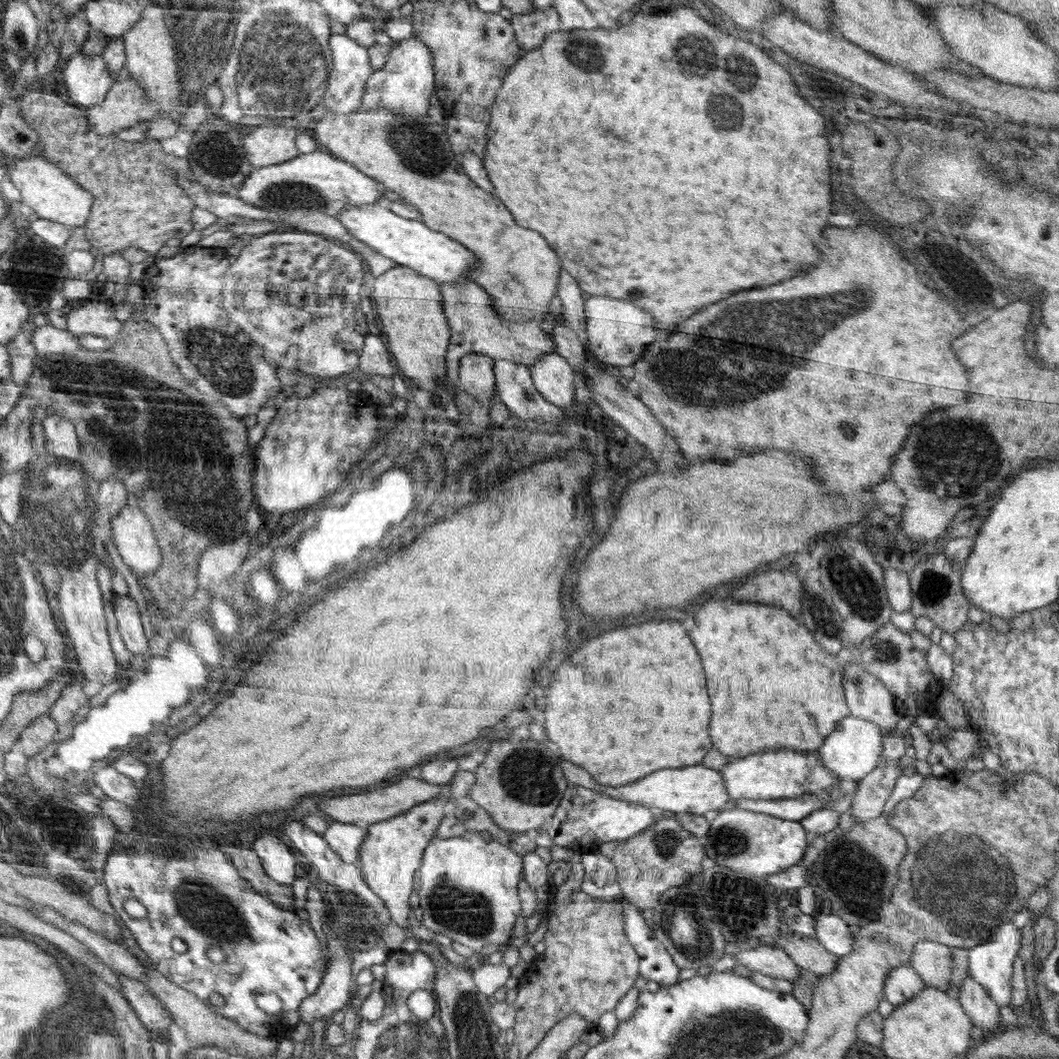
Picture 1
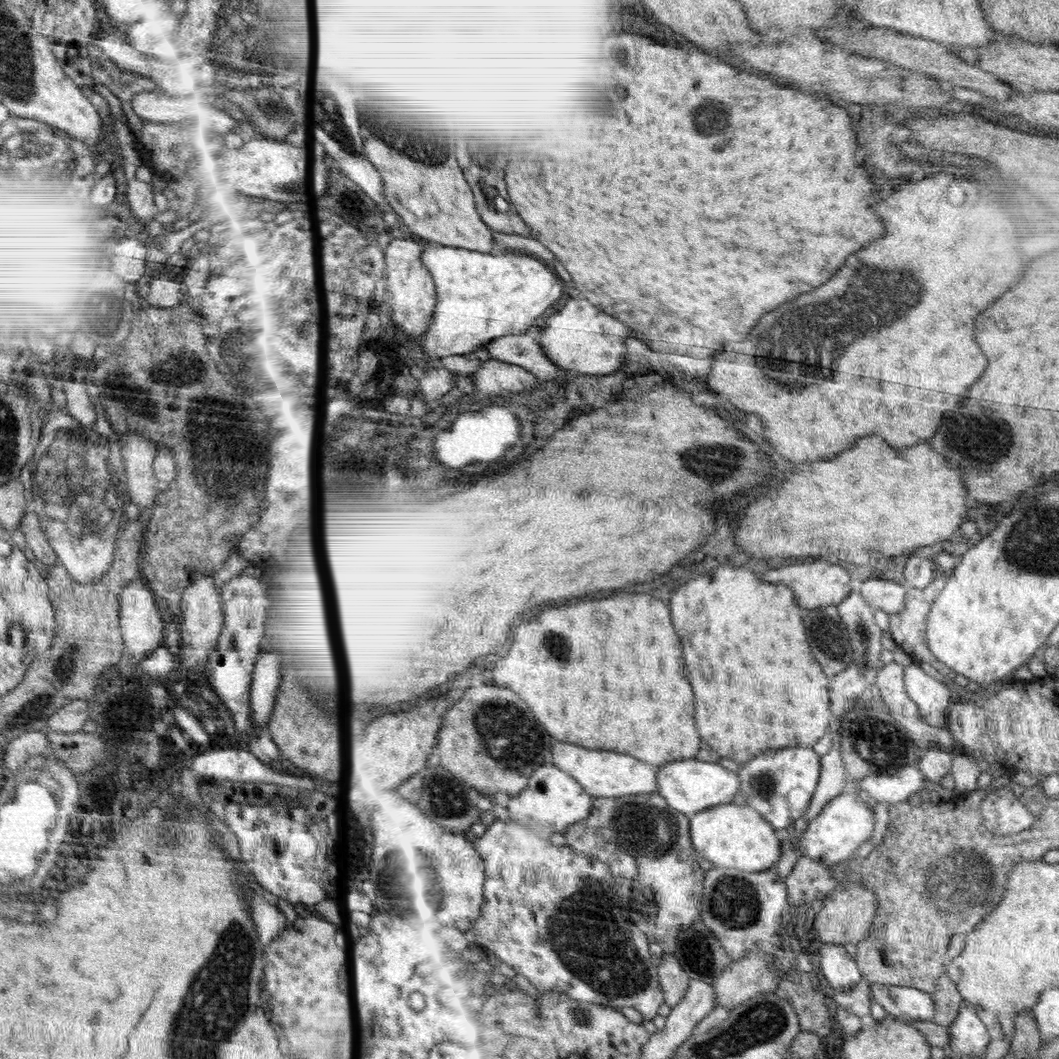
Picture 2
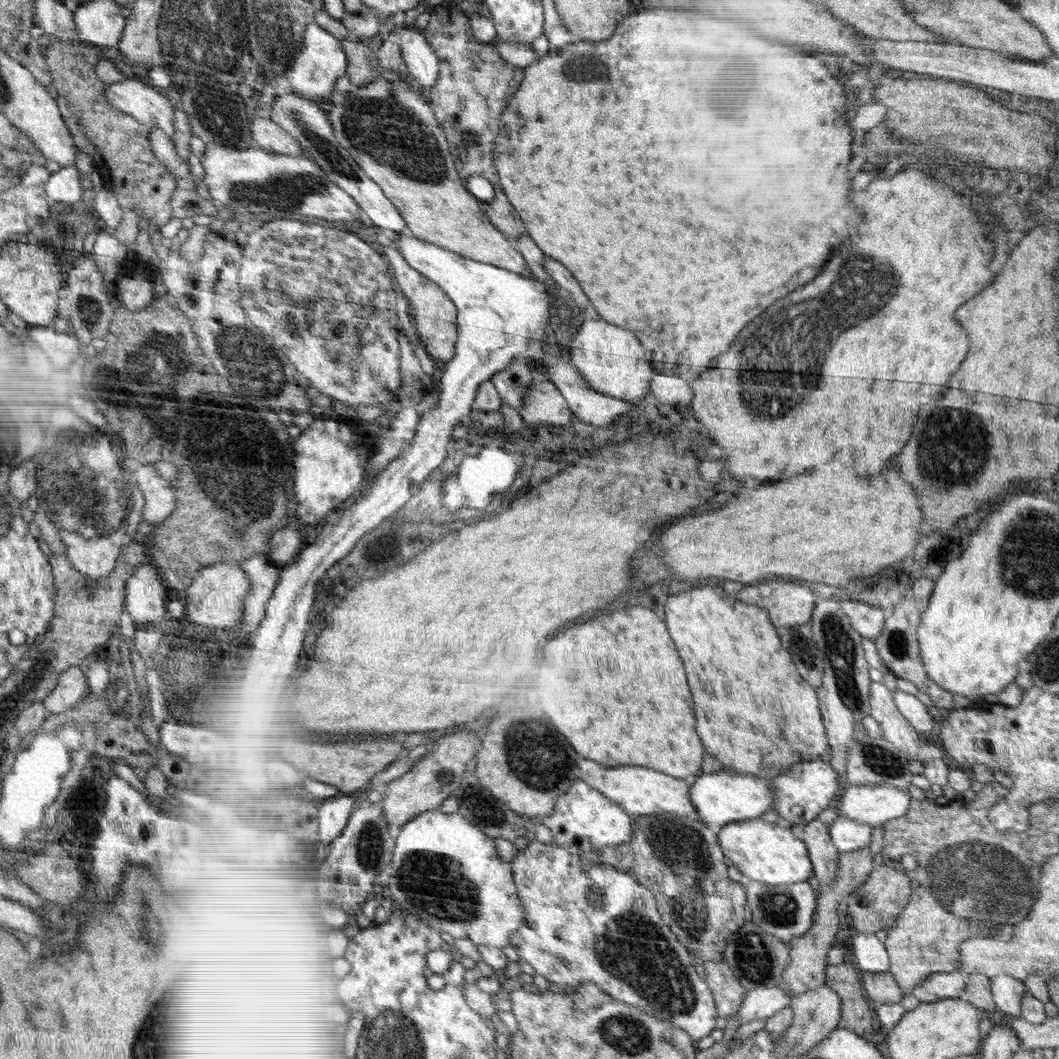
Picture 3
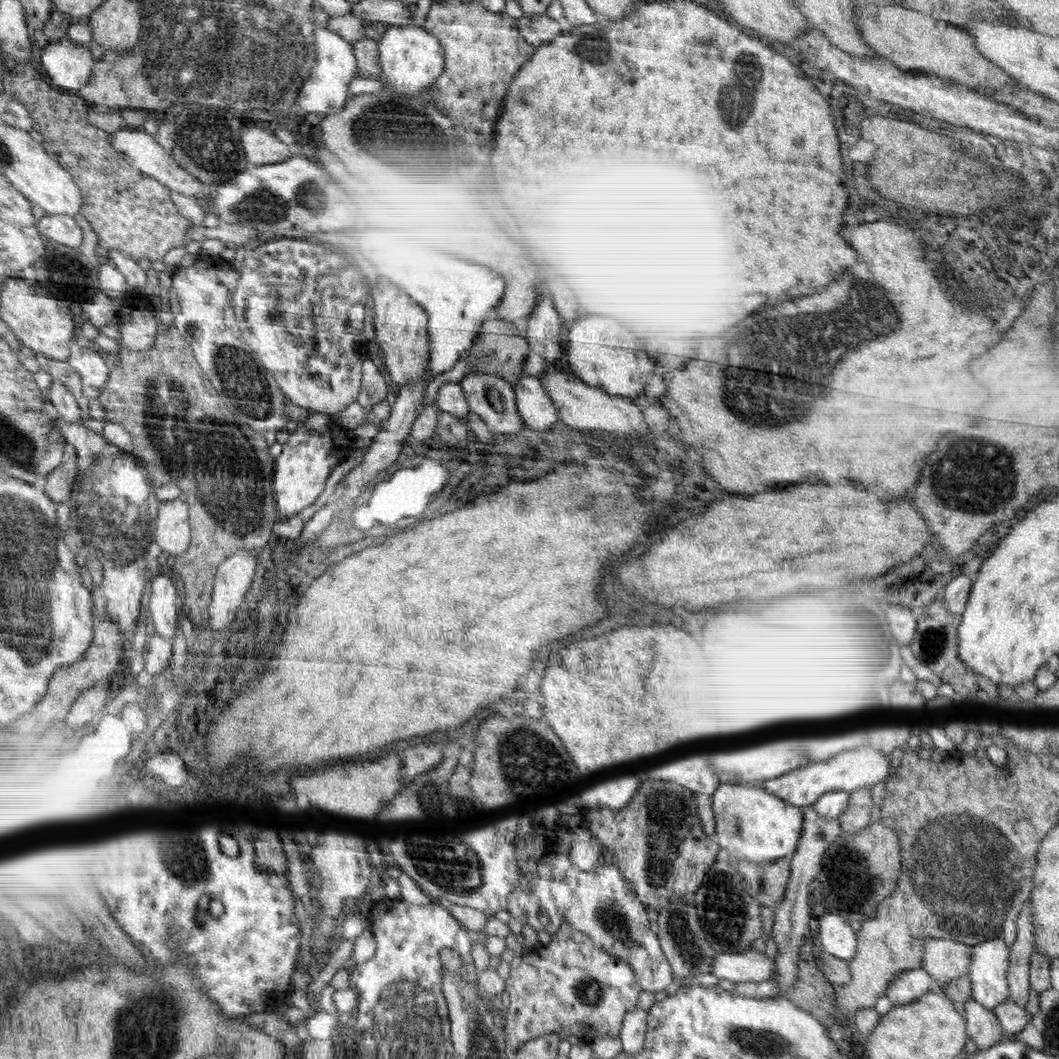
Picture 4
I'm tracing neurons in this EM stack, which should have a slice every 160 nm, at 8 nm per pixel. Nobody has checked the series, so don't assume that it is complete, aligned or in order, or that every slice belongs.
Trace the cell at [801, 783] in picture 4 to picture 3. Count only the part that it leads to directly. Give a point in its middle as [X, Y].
[869, 805]

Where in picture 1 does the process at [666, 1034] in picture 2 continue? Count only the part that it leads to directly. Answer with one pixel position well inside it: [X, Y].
[770, 961]

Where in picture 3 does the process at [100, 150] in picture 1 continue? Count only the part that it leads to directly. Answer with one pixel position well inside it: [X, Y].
[119, 146]

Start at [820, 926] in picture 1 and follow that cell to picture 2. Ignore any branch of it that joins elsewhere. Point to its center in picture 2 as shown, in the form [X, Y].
[840, 970]

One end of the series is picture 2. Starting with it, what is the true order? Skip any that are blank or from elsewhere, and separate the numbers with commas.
2, 3, 4, 1

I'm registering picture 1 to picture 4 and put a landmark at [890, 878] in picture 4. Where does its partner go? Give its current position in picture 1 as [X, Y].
[891, 886]

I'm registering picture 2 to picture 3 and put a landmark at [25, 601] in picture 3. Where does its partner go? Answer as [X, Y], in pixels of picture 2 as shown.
[21, 618]

